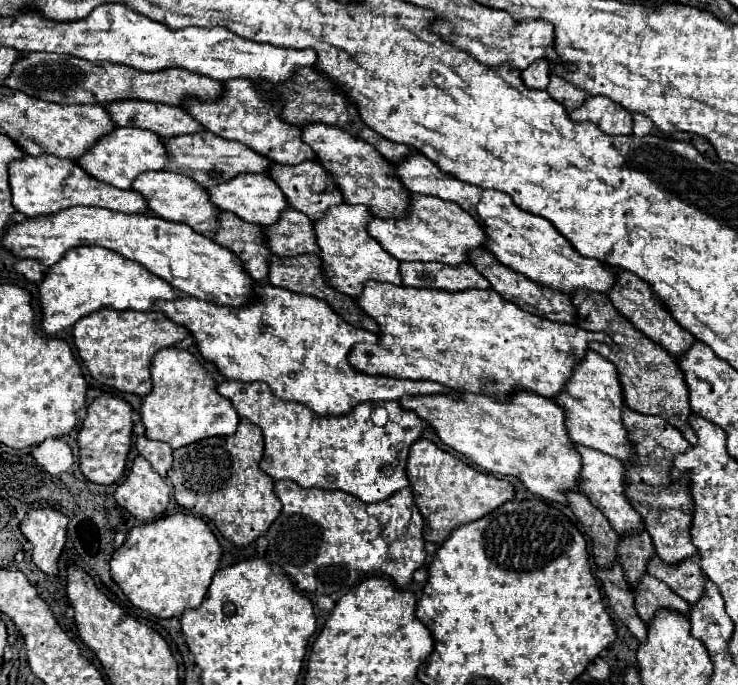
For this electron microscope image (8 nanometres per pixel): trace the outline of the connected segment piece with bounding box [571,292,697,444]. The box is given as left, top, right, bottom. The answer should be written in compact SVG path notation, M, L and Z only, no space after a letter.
M571 292L571 304L575 304L575 310L579 310L579 324L585 330L601 330L607 336L611 336L613 346L591 342L591 350L605 356L609 362L615 364L619 382L623 388L623 400L629 408L633 408L639 414L651 414L661 416L667 420L673 428L677 428L689 444L697 444L697 436L691 430L689 416L691 406L687 398L687 386L683 382L683 374L679 366L675 364L675 358L659 344L649 340L645 334L641 334L627 318L623 318L611 304L611 300L605 294L599 292Z

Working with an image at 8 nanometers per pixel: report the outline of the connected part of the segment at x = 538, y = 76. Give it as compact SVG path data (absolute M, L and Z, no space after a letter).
M537 60L521 72L521 78L529 88L541 88L543 90L549 84L549 72L551 72L549 62L547 60Z

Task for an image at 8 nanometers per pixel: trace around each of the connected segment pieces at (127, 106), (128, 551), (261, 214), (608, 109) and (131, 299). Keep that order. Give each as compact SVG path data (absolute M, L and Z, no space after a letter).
M123 100L119 104L105 104L115 120L115 126L133 126L155 132L167 140L181 134L203 130L183 108L171 108L167 104L147 104L141 100Z
M177 512L155 522L133 526L127 540L113 552L111 578L141 610L159 618L181 616L185 608L197 608L219 568L221 546L211 528L197 516Z
M239 174L223 184L217 184L215 188L207 188L211 204L215 204L219 210L233 212L245 222L259 224L259 226L271 226L279 220L279 212L283 212L289 204L279 190L279 186L267 176L267 174Z
M587 96L587 100L569 114L573 122L593 122L605 134L631 134L633 118L625 108L619 108L613 100L605 96Z
M79 246L79 248L71 248L71 252L65 252L63 260L59 260L57 264L53 264L51 268L47 268L43 282L39 284L39 304L41 304L41 330L45 334L55 334L59 330L65 330L69 326L73 326L79 318L95 312L95 310L103 310L103 308L111 308L111 310L151 310L153 300L175 300L177 292L165 284L165 280L155 278L155 274L151 274L147 268L143 268L141 264L135 264L107 248L99 248L99 246Z

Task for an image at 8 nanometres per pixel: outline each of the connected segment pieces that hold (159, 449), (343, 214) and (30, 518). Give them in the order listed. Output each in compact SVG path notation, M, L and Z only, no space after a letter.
M137 436L135 448L137 448L137 452L145 460L151 462L151 468L157 474L161 474L161 476L167 474L167 470L171 468L171 462L173 462L173 456L171 456L173 448L169 444L165 444L165 442L153 442L153 440L145 438L145 436Z
M337 204L337 208L331 208L323 220L313 222L317 246L321 250L319 258L323 262L323 278L341 294L359 296L365 280L401 284L399 262L393 256L387 256L387 252L365 230L371 218L373 216L363 206Z
M33 508L27 512L21 532L33 544L33 562L49 576L59 576L59 556L65 546L69 518L57 508Z

